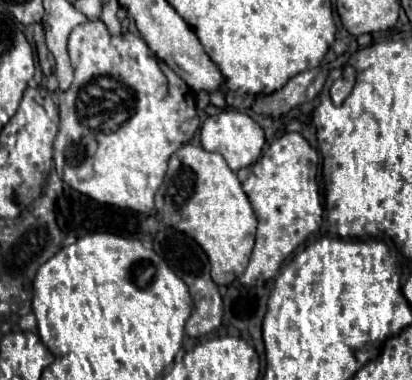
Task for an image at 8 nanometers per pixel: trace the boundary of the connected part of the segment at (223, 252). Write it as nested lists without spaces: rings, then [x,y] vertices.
[[[185,144],[171,160],[169,170],[155,194],[161,220],[193,238],[211,260],[211,276],[217,284],[231,284],[247,268],[257,230],[257,216],[245,196],[237,174],[217,152]]]

